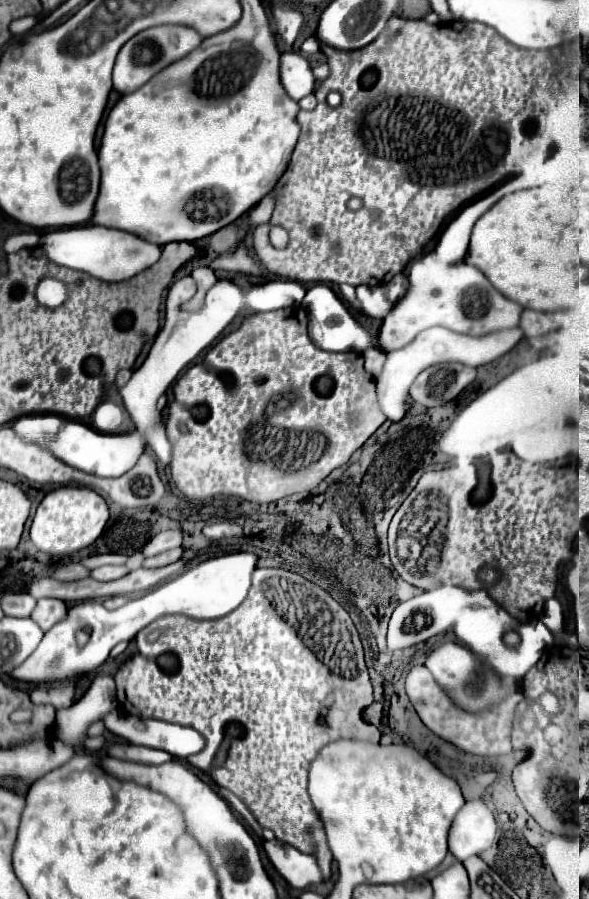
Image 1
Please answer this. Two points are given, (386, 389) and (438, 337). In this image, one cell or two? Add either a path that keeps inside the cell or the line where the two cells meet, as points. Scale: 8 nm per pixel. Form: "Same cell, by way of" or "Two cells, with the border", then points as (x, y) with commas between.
Same cell, by way of (411, 362)

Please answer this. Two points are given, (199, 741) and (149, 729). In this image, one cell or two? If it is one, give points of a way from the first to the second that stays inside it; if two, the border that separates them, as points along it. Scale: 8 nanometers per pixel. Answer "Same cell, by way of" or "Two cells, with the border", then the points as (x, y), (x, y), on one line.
Same cell, by way of (174, 737)

